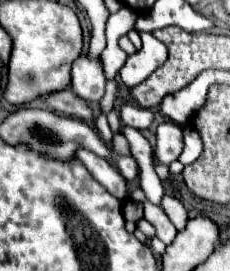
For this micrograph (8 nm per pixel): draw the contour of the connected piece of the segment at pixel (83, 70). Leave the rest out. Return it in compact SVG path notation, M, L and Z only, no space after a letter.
M84 54L74 60L70 90L74 90L80 98L88 102L100 102L104 96L104 84L106 76L102 70L100 56L90 58L90 54Z

